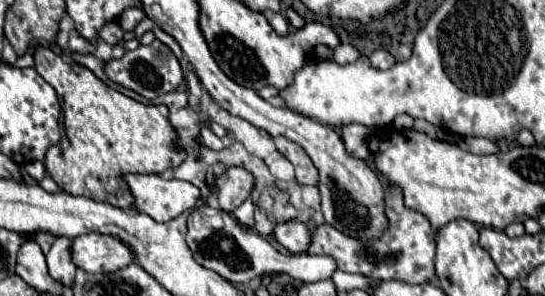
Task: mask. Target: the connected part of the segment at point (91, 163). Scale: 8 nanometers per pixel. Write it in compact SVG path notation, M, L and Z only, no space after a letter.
M39 45L33 57L35 71L53 87L57 87L57 81L63 87L63 137L45 155L45 169L59 189L127 209L135 199L121 179L123 173L161 173L175 169L185 159L183 151L173 151L177 135L167 119L165 105L143 105L125 97L107 87L87 67L67 63L51 47Z

